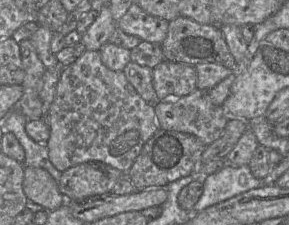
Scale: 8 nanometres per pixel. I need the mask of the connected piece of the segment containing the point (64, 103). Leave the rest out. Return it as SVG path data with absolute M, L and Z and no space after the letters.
M98 51L85 52L60 71L54 100L46 115L50 136L46 143L49 159L61 172L72 166L97 161L127 173L143 145L157 132L154 106L145 102L122 71L107 68Z

